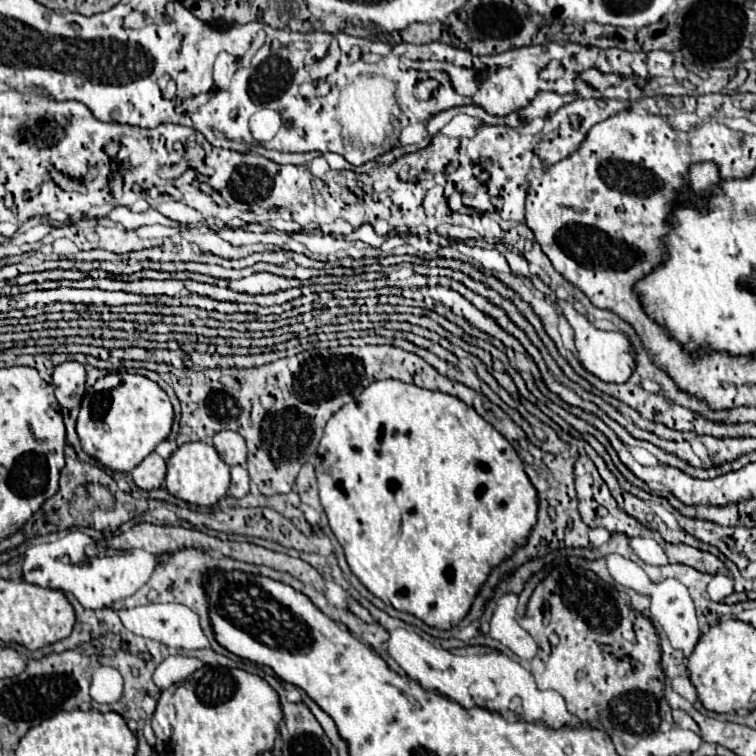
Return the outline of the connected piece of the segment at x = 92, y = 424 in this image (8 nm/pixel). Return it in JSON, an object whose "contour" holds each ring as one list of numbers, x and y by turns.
{"contour":[[113,372,93,384,93,392,83,396,77,434,81,448,115,472,131,472,149,452,163,442,173,424,173,406,163,388,141,374]]}

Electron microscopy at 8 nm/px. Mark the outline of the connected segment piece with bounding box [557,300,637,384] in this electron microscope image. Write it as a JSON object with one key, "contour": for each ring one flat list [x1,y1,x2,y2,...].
{"contour":[[565,300,565,302,557,302,563,308,563,316,567,318,567,322,573,326,575,330,575,344,577,344,577,352,579,352,579,360,581,364,595,374,597,378,605,380,605,382,615,382,615,384,623,384,631,378,633,374,633,366,637,366,637,356,631,348,631,340,627,334,623,332,603,332,599,328,595,328,587,316,579,314,573,306,573,302]]}

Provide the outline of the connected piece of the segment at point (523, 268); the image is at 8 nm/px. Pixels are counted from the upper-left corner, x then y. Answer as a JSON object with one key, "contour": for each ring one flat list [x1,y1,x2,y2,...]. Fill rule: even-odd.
{"contour":[[497,242,495,244,495,248,507,258,507,262,509,262,509,266,511,266,511,270,515,272,515,274,523,274,523,276,529,276,531,280,535,280,533,276,531,276,531,272,529,272,529,262,519,254,519,252,513,252,513,250,509,250,505,244,501,244,501,242]]}

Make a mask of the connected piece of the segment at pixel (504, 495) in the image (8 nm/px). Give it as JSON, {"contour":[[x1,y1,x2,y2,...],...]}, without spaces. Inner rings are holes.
{"contour":[[379,380,369,384,355,400,351,400,331,416,317,450,315,474,319,482,321,506,325,508,335,538,343,546,351,572,361,580,361,584,369,592,373,592,385,604,391,604,399,612,413,614,427,626,439,630,451,630,465,618,465,614,473,604,473,598,477,596,481,584,487,580,491,568,501,564,507,556,511,556,515,546,525,544,529,530,537,522,537,490,529,482,523,464,515,448,509,444,509,440,493,424,485,422,471,406,467,406,459,398,443,392,425,390,413,384,405,384,401,380]]}

